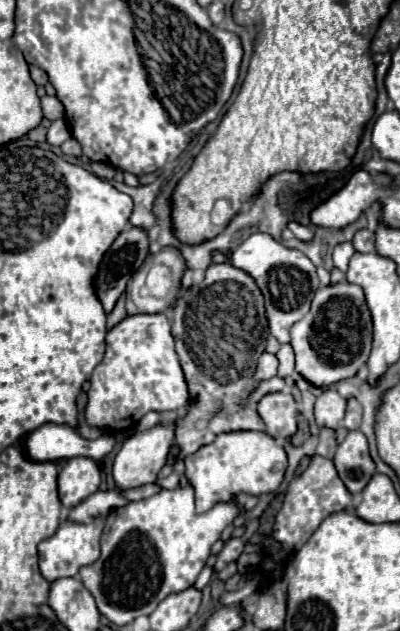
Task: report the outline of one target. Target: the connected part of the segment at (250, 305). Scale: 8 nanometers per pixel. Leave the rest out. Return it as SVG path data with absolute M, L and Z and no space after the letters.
M214 264L206 270L206 278L200 286L192 286L188 292L178 298L170 312L172 320L172 336L176 340L176 352L180 356L182 370L186 374L186 382L190 386L190 394L198 396L192 408L184 418L176 422L176 444L180 446L180 456L198 452L202 446L212 444L222 432L236 430L264 430L264 422L256 410L246 404L248 392L254 388L254 370L260 354L266 348L268 320L264 312L264 298L258 290L256 282L242 270L228 264Z

